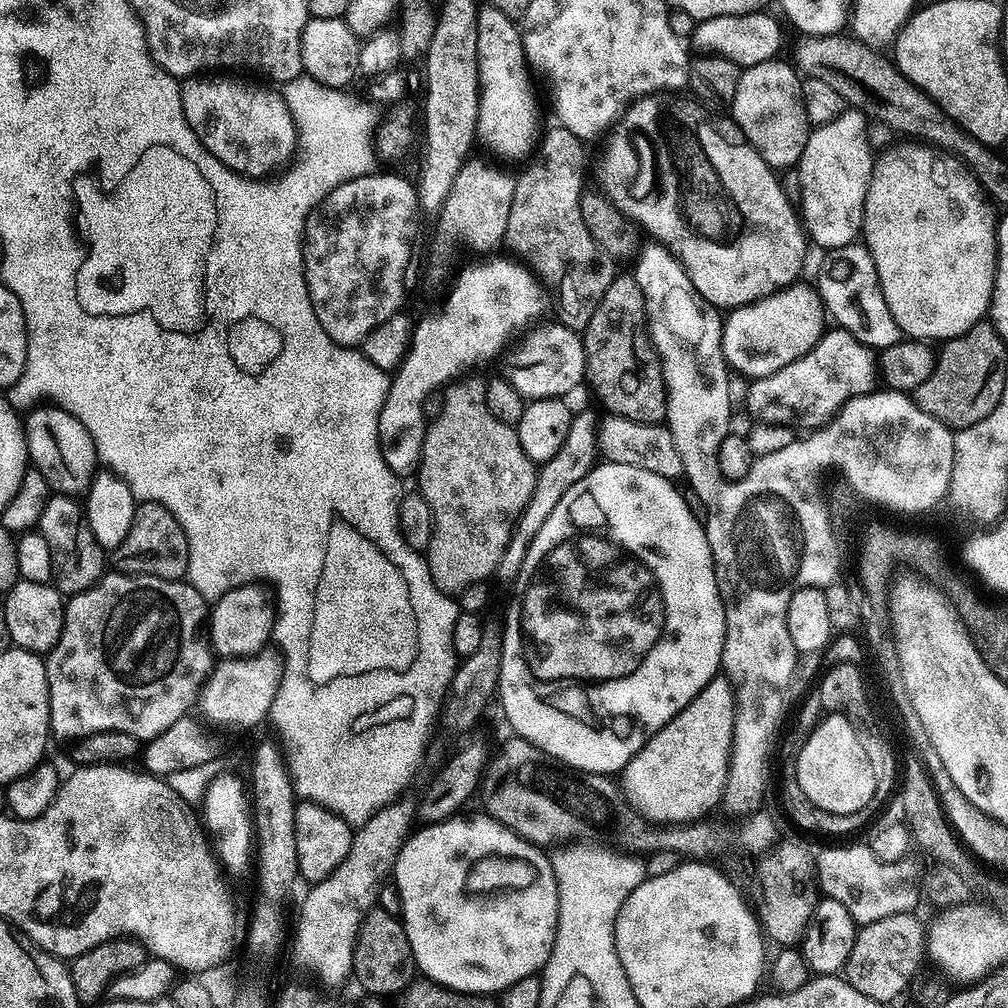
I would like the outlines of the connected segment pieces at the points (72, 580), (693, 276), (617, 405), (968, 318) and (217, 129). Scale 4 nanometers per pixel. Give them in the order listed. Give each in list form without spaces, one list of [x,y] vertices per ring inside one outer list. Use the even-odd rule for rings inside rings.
[[[49,495],[46,510],[42,510],[38,531],[44,535],[50,546],[54,587],[65,597],[90,590],[90,586],[97,584],[101,576],[105,575],[106,549],[100,545],[98,538],[94,538],[94,530],[90,530],[85,509],[77,497]]]
[[[647,94],[638,96],[629,103],[617,119],[614,127],[607,133],[606,139],[608,141],[604,144],[604,153],[596,160],[596,180],[600,183],[598,185],[599,191],[622,215],[628,217],[633,224],[643,229],[647,235],[649,232],[652,235],[649,237],[655,243],[663,244],[665,248],[670,249],[673,256],[680,261],[681,266],[686,270],[690,280],[694,282],[694,290],[698,290],[702,294],[702,298],[706,298],[706,302],[710,302],[714,307],[721,310],[731,310],[747,304],[757,304],[762,298],[766,298],[775,292],[781,292],[783,288],[788,288],[801,279],[800,271],[804,268],[804,259],[808,256],[810,241],[793,201],[789,200],[784,192],[781,177],[764,161],[762,154],[758,154],[758,150],[754,150],[754,146],[744,137],[742,130],[736,125],[736,121],[727,115],[724,115],[725,117],[715,116],[712,113],[715,111],[709,110],[703,103],[692,98],[687,100],[686,97],[680,95],[684,94]],[[648,144],[652,147],[652,164],[656,167],[656,192],[636,192],[640,180],[644,180],[648,176]]]
[[[620,274],[610,282],[610,290],[602,294],[598,310],[590,314],[582,339],[586,384],[604,403],[603,411],[630,422],[661,423],[666,417],[668,391],[664,388],[660,359],[648,335],[648,313],[644,311],[644,295],[635,275]]]
[[[920,142],[904,143],[908,144],[897,143],[891,148],[883,149],[875,157],[872,166],[872,177],[870,178],[870,190],[866,194],[862,240],[863,243],[867,244],[870,254],[874,258],[874,266],[878,270],[878,282],[882,286],[886,306],[890,306],[890,314],[894,314],[894,322],[898,322],[901,333],[905,337],[925,342],[953,340],[954,337],[962,335],[966,330],[970,330],[976,324],[981,323],[989,315],[992,306],[994,278],[996,277],[998,212],[993,201],[986,195],[984,187],[978,182],[978,178],[974,176],[971,169],[959,156],[953,156],[932,146],[925,146]]]
[[[197,74],[187,77],[180,86],[182,110],[190,130],[198,134],[202,146],[206,146],[218,162],[241,176],[264,178],[292,158],[296,149],[296,127],[283,95],[275,87],[264,82],[251,84],[236,76],[239,75]]]

